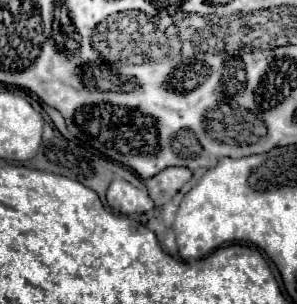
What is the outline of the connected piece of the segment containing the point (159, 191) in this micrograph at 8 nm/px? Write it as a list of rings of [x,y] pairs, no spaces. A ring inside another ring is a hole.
[[[165,168],[157,176],[145,180],[145,186],[155,206],[163,206],[181,190],[185,182],[191,180],[191,176],[193,172],[189,168]]]

